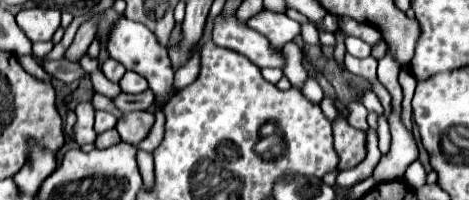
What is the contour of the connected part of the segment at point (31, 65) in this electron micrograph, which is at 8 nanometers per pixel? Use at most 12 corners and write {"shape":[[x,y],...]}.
{"shape":[[19,55],[21,67],[29,75],[51,83],[43,67],[31,55]]}

